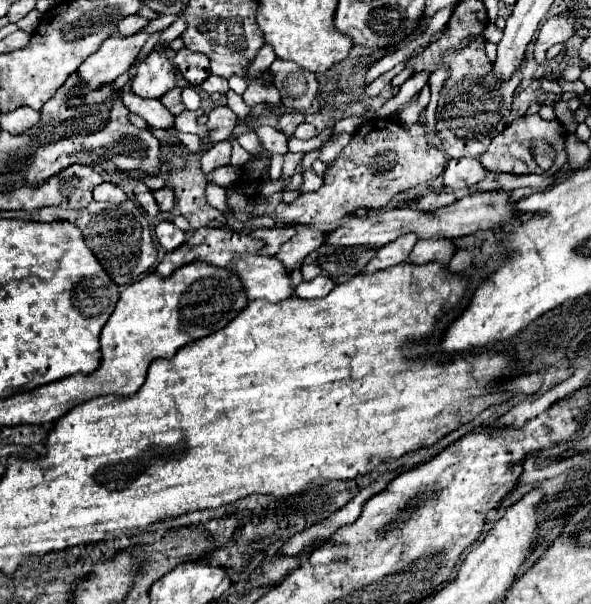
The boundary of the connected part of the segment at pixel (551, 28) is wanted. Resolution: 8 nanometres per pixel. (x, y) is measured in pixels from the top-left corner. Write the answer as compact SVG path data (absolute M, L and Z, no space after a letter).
M552 16L548 18L542 28L540 28L540 34L534 42L534 60L538 64L546 62L544 60L544 54L550 46L558 44L558 42L566 42L568 38L574 36L574 26L564 18L564 16Z

